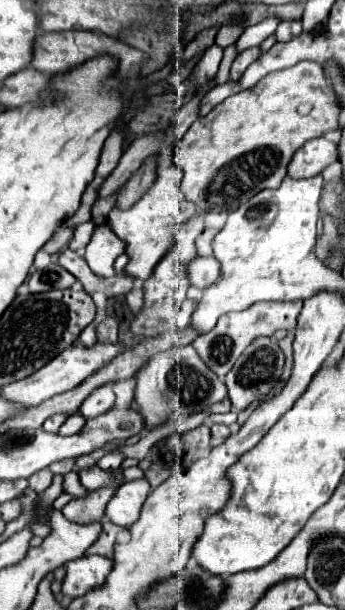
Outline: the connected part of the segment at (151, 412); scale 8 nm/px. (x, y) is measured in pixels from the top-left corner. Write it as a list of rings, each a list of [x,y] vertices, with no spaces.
[[[180,346],[166,352],[160,352],[150,358],[150,362],[136,374],[136,388],[134,388],[134,404],[136,410],[144,418],[144,426],[158,428],[174,414],[188,418],[196,412],[208,410],[212,404],[220,402],[226,396],[224,382],[200,360],[192,346]]]

